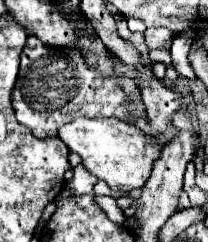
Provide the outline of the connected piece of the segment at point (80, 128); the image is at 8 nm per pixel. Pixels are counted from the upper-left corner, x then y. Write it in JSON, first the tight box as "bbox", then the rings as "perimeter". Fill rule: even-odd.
{"bbox":[57,117,161,191],"perimeter":[[[95,117],[95,119],[75,119],[63,127],[59,127],[57,137],[69,147],[69,151],[81,157],[83,167],[103,179],[113,191],[131,191],[143,187],[151,175],[153,161],[159,157],[161,145],[155,139],[147,141],[147,135],[127,121],[119,121],[117,117]]]}

